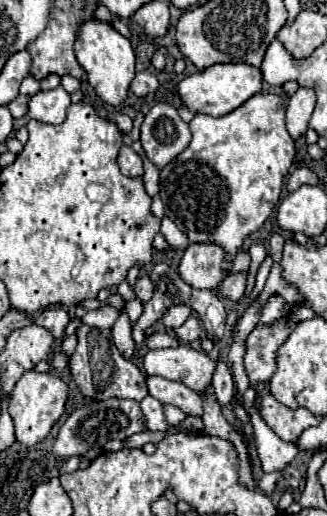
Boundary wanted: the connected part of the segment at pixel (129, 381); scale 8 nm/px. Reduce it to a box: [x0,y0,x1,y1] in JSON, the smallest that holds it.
[69,325,149,401]

